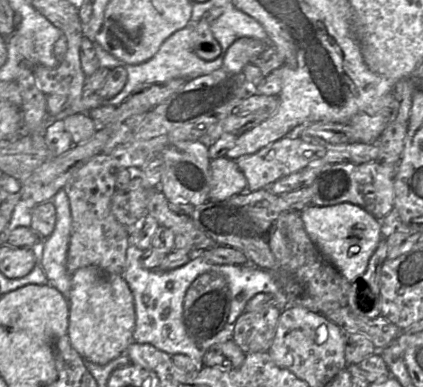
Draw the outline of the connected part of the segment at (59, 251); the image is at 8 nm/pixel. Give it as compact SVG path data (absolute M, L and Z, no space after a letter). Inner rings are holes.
M62 189L53 197L56 209L55 227L40 247L40 265L48 279L48 285L58 290L69 300L72 274L67 271L67 253L72 230L69 198Z

